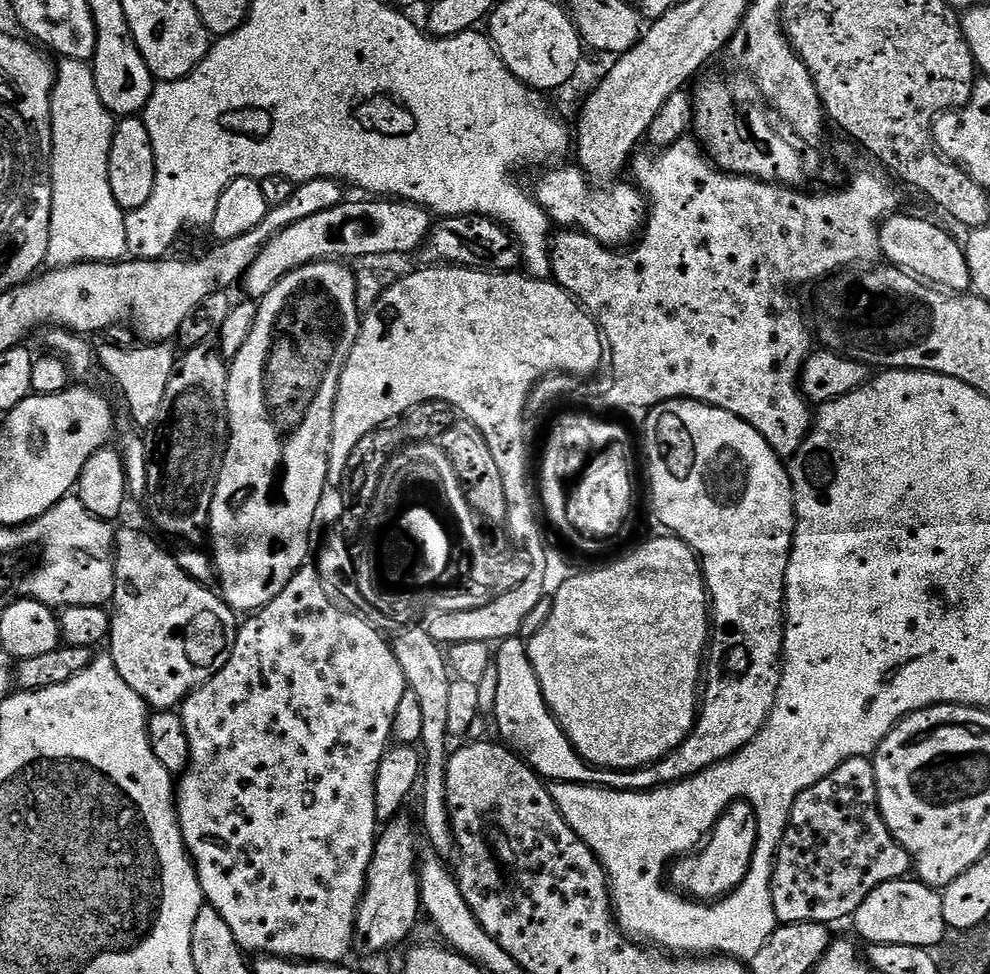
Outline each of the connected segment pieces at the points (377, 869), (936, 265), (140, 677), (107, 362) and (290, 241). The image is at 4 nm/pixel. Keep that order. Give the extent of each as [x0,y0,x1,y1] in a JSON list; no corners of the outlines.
[[352,814,421,956],[880,214,972,294],[110,528,238,710],[97,342,177,430],[242,198,434,298]]

